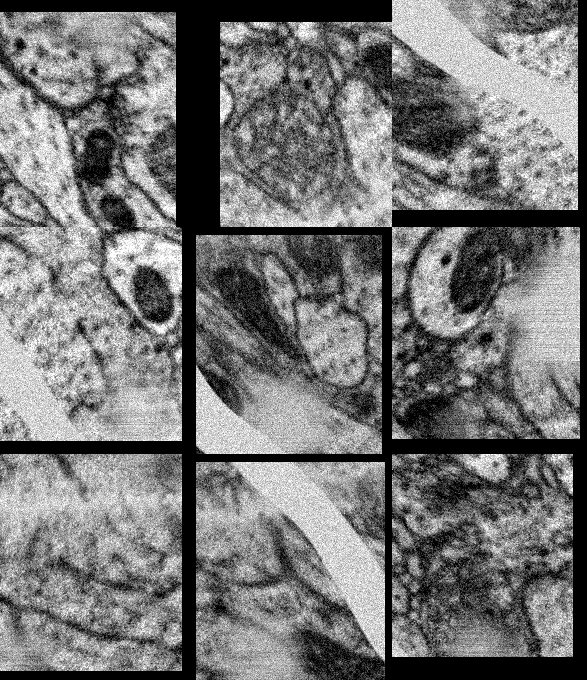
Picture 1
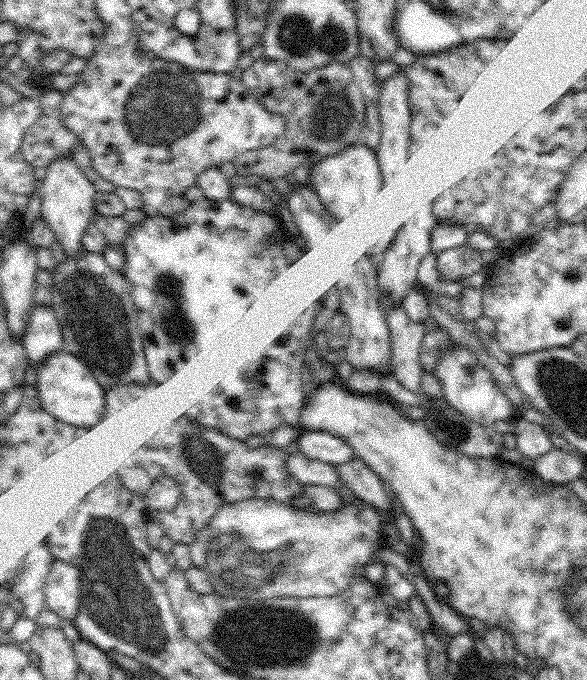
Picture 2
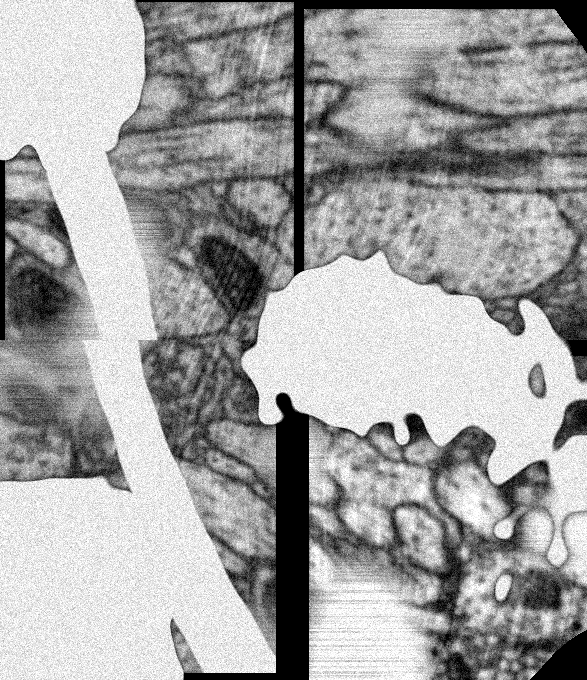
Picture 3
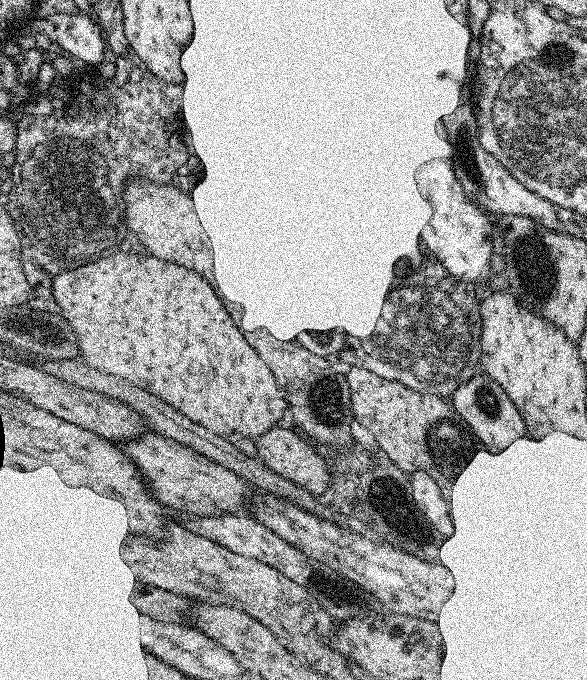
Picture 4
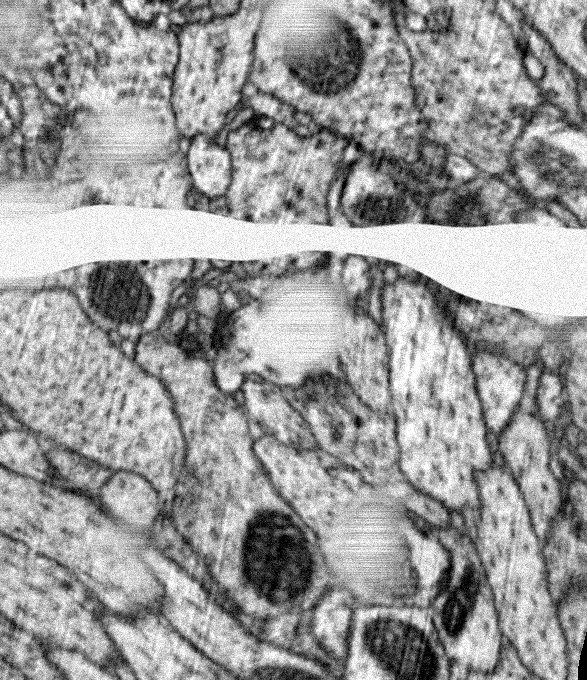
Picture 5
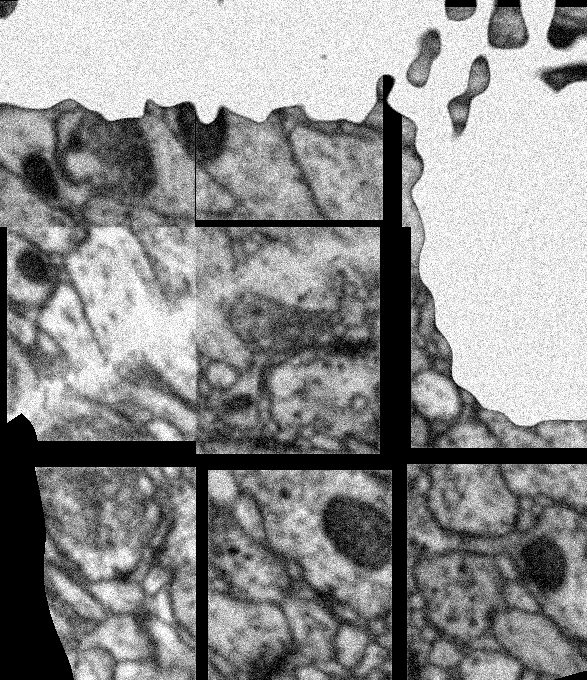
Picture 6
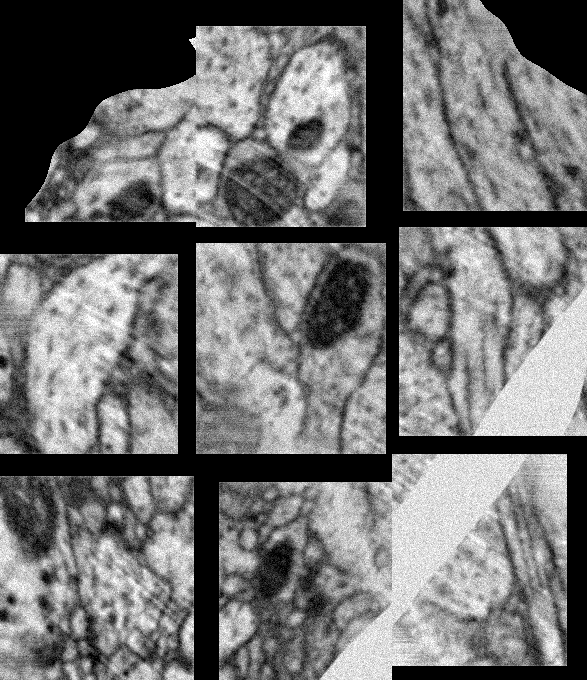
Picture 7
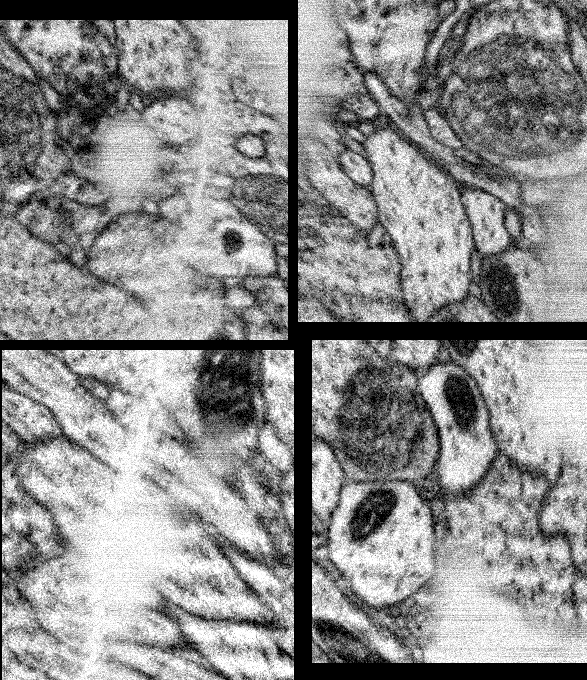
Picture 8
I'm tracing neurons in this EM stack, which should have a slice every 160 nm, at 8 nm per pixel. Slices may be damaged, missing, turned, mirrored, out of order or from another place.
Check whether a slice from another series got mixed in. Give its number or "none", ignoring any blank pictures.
2

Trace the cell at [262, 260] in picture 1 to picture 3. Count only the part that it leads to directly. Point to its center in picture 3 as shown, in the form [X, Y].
[32, 238]

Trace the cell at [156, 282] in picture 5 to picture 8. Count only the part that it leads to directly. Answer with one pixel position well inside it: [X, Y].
[52, 219]

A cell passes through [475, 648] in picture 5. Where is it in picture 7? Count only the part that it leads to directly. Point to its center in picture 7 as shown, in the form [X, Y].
[201, 146]

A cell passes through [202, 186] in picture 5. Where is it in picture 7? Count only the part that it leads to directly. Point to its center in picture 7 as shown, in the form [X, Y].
[224, 632]

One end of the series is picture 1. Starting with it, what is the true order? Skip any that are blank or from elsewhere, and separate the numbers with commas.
1, 4, 3, 7, 8, 6, 5

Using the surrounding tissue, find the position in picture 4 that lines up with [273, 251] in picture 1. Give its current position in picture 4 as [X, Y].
[418, 452]

